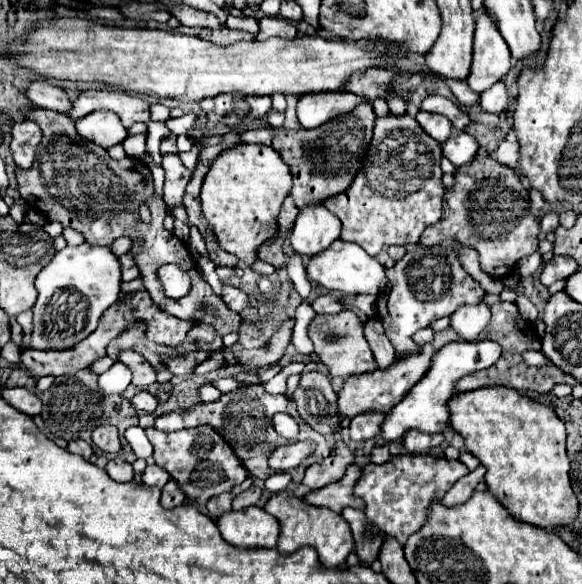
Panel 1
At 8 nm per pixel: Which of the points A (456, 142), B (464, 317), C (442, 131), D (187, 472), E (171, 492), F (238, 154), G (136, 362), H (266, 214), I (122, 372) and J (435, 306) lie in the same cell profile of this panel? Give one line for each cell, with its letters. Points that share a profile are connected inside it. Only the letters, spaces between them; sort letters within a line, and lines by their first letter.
A
B
C
D
E
F H
G
I
J

